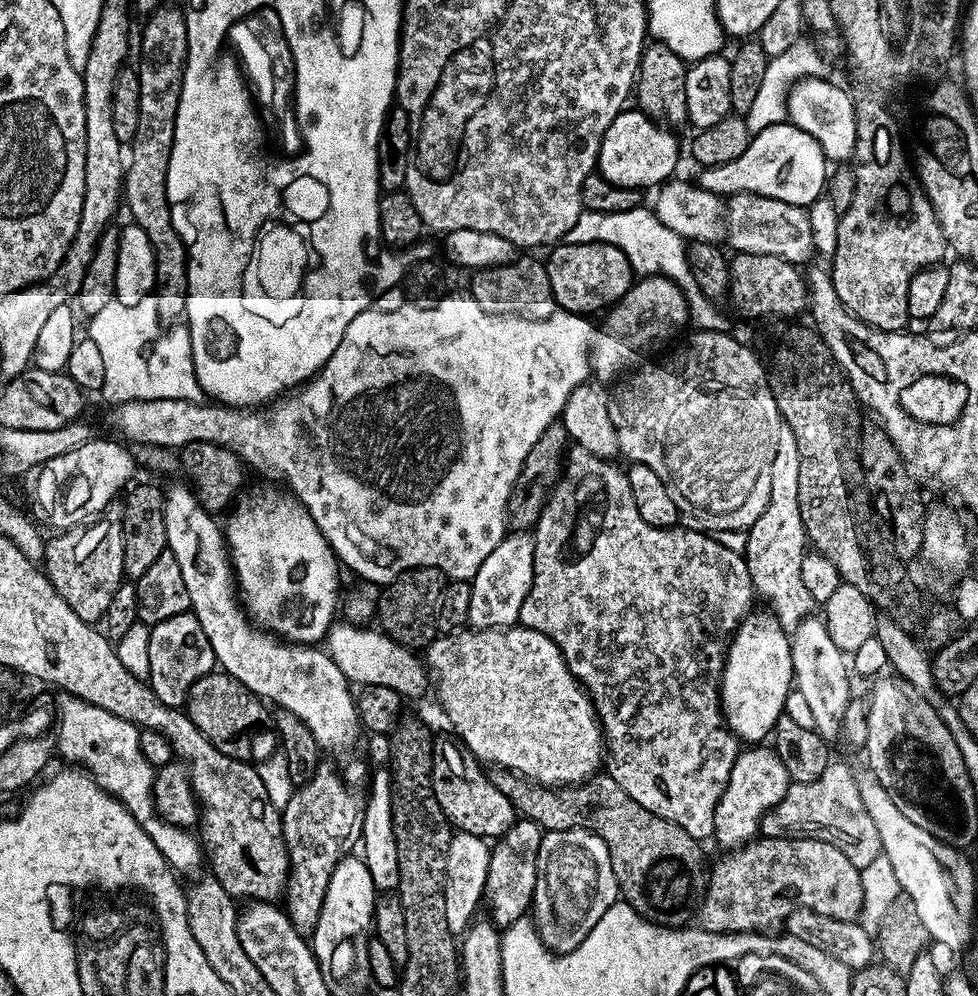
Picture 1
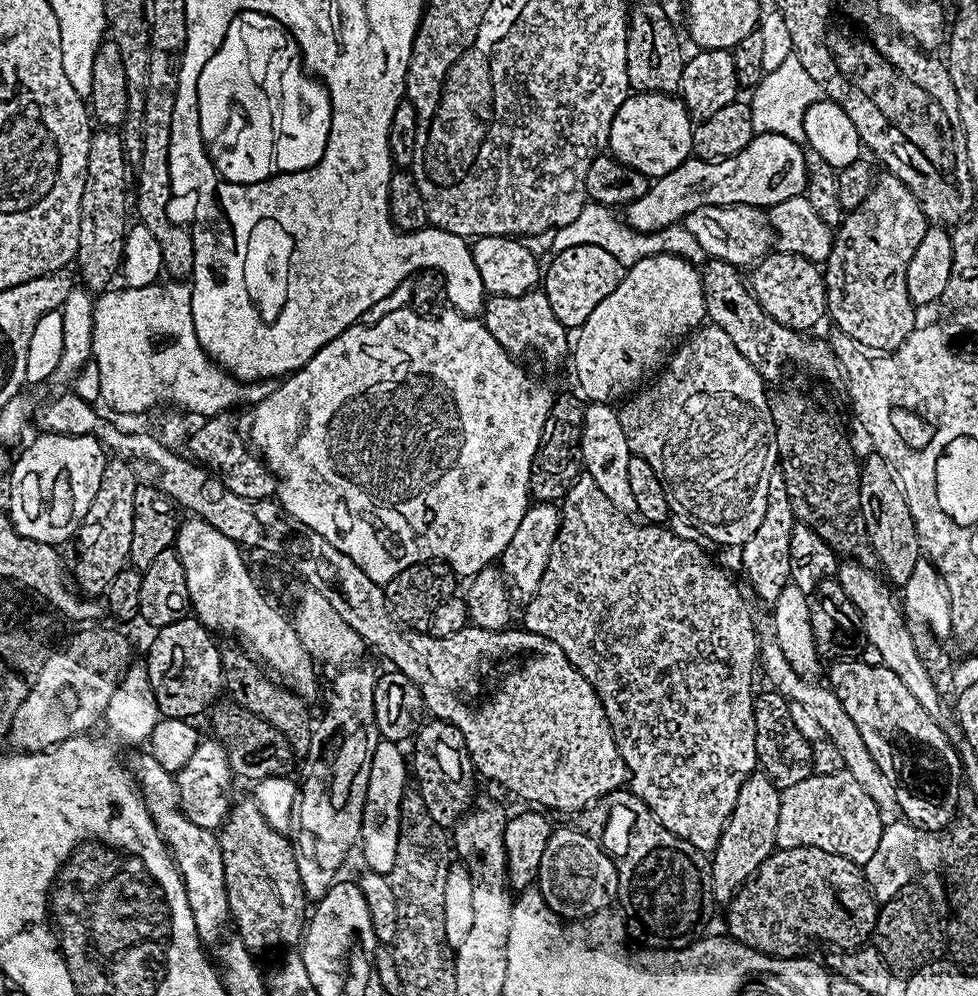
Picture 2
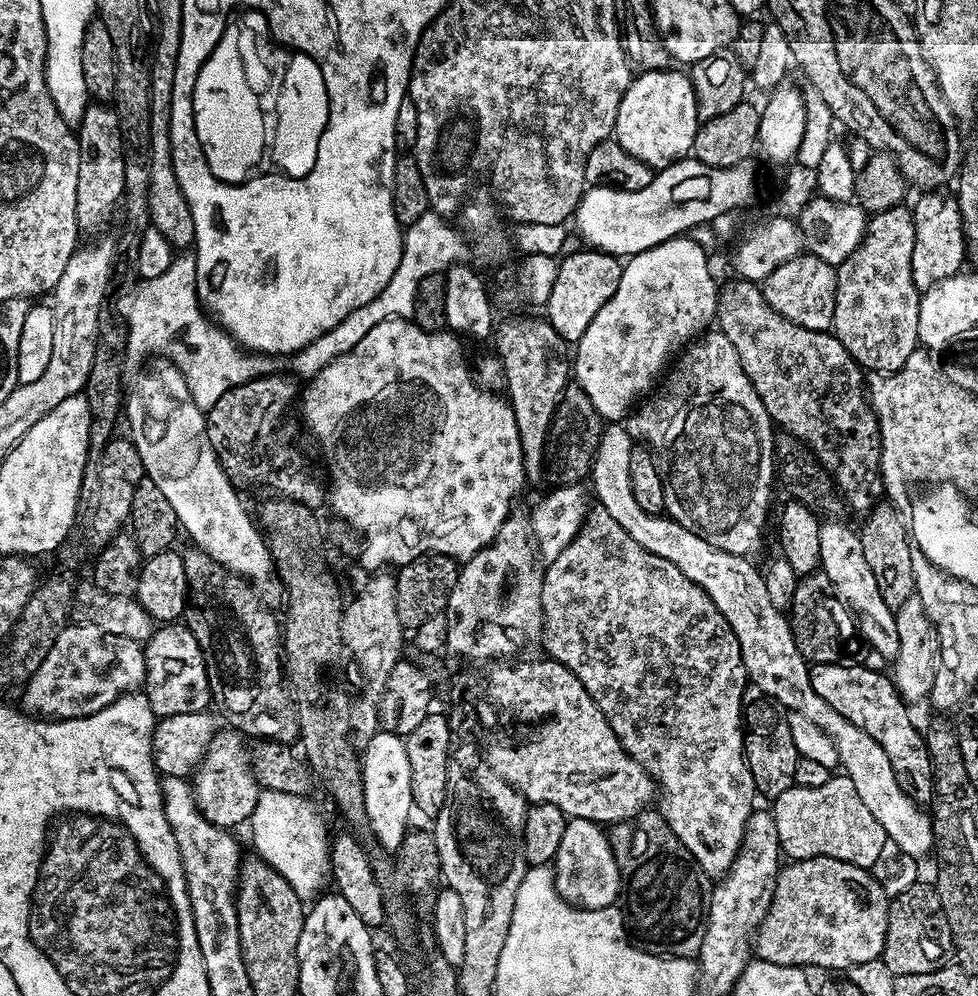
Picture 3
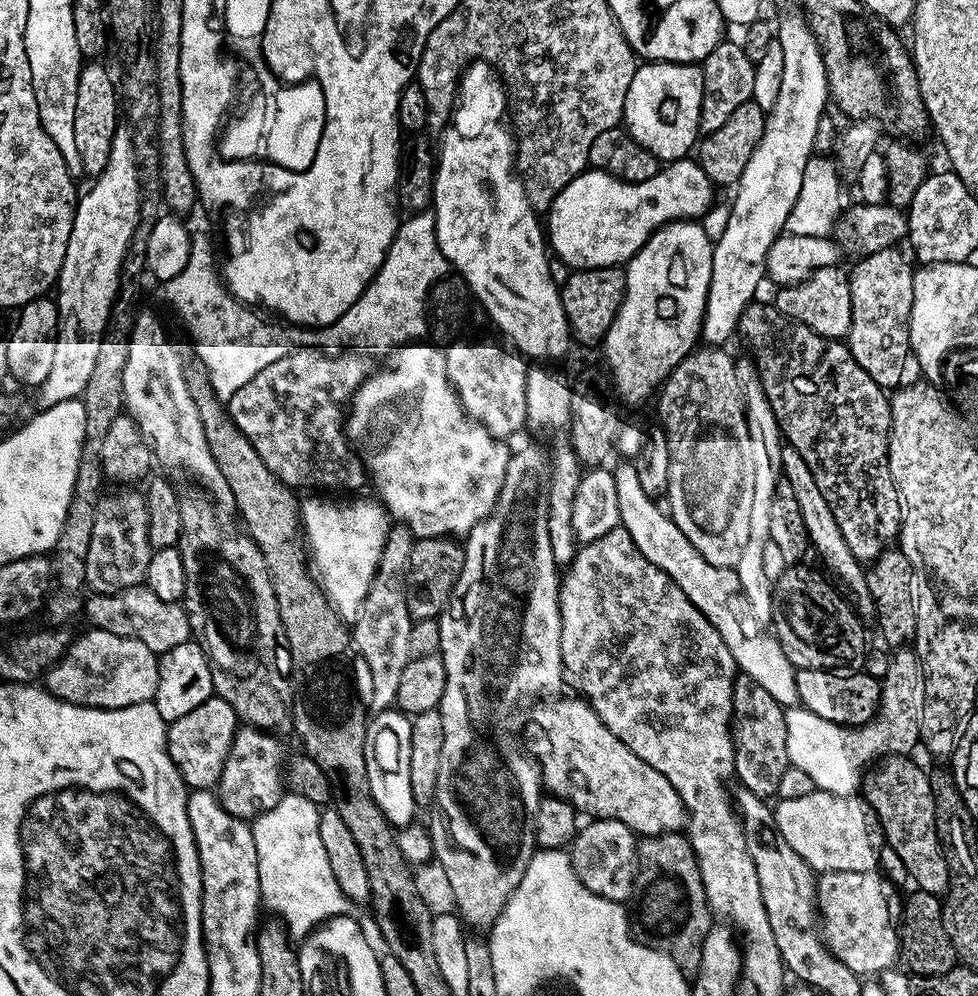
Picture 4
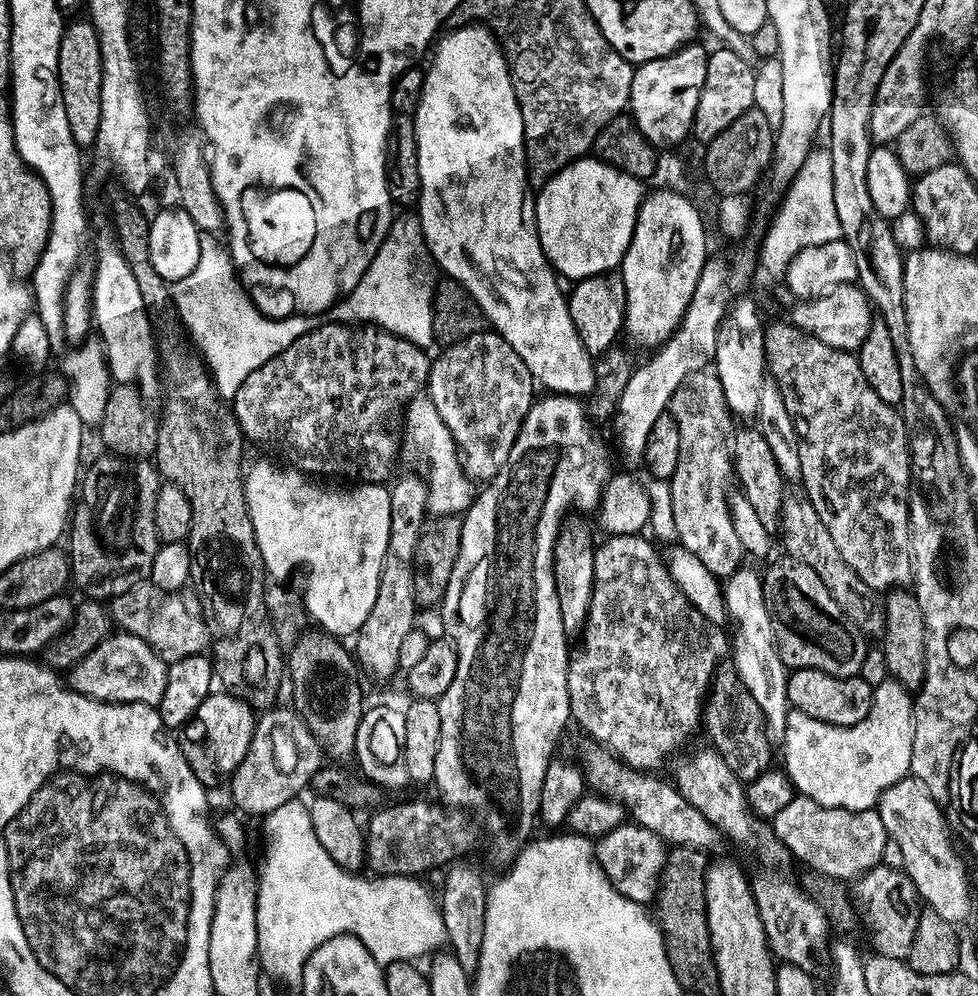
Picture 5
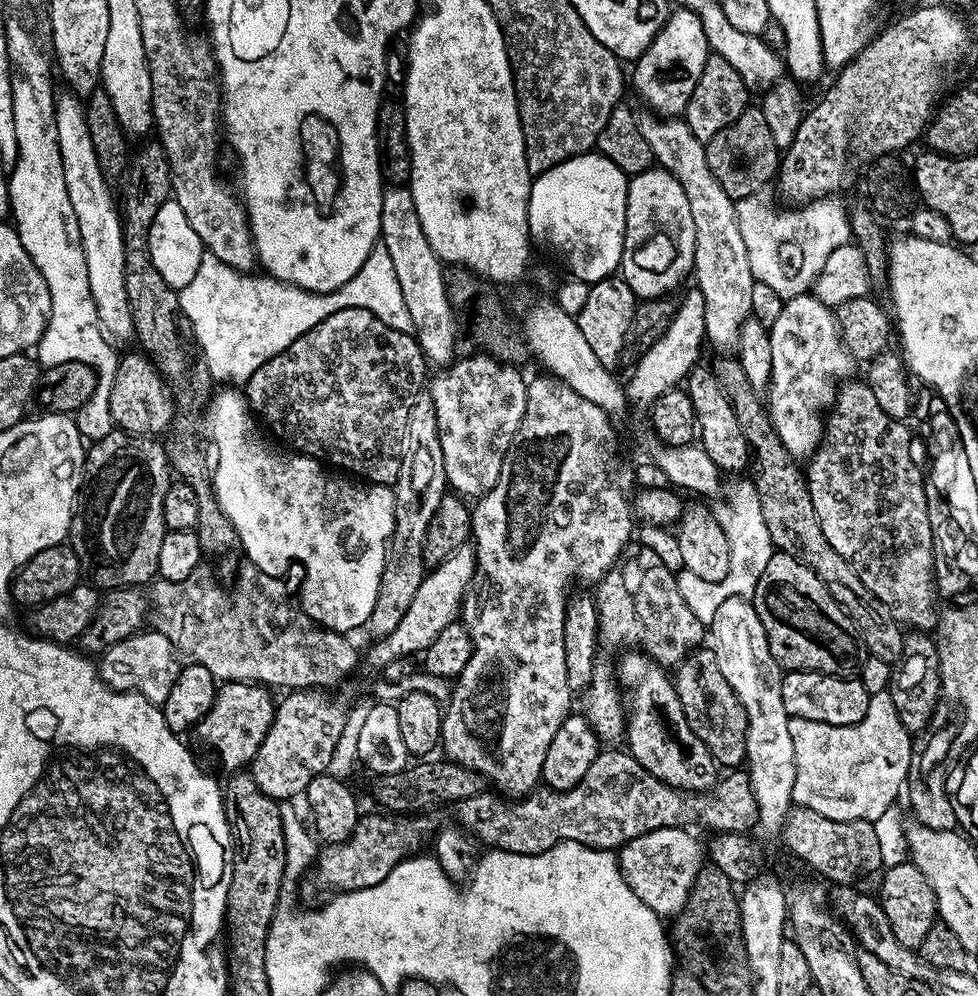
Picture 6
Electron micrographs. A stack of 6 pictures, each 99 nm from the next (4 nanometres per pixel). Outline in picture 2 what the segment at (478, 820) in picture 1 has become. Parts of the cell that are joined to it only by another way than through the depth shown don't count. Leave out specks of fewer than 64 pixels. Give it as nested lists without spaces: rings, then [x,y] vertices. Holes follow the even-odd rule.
[[[432,718],[421,723],[420,730],[411,741],[410,747],[412,747],[410,772],[414,777],[415,791],[422,794],[422,802],[426,802],[426,810],[430,810],[430,818],[434,818],[434,822],[438,822],[444,829],[451,829],[460,823],[460,817],[465,815],[474,804],[474,801],[472,801],[472,791],[476,788],[476,780],[472,777],[474,760],[473,757],[472,760],[468,757],[470,749],[466,738],[462,734],[462,730],[458,730],[458,726]]]

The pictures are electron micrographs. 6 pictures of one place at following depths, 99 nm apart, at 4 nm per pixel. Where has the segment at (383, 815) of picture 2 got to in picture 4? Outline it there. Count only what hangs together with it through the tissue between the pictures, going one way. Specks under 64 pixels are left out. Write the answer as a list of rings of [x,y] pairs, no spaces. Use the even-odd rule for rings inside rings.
[[[399,710],[377,711],[369,719],[366,730],[366,778],[370,778],[370,794],[374,794],[374,802],[396,830],[408,827],[417,819],[418,806],[414,794],[410,794],[411,733],[411,719]]]

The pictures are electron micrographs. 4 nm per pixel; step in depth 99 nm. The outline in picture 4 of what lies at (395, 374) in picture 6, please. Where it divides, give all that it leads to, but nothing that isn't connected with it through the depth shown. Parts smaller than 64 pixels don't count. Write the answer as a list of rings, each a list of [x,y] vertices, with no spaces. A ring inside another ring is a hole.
[[[318,348],[297,349],[295,352],[286,354],[286,358],[278,358],[278,362],[270,362],[270,366],[266,366],[266,370],[258,370],[258,374],[254,374],[254,378],[250,378],[250,382],[246,382],[246,386],[242,386],[226,401],[228,417],[234,422],[234,426],[238,426],[238,430],[242,430],[242,434],[251,442],[254,450],[258,450],[258,458],[262,458],[262,462],[266,462],[266,466],[271,472],[289,488],[293,490],[299,490],[299,488],[360,488],[363,484],[365,487],[364,464],[360,457],[353,452],[352,445],[348,442],[348,435],[344,433],[345,405],[351,401],[356,389],[370,375],[368,360],[362,353],[363,351],[360,350],[340,350],[335,354],[329,354]]]

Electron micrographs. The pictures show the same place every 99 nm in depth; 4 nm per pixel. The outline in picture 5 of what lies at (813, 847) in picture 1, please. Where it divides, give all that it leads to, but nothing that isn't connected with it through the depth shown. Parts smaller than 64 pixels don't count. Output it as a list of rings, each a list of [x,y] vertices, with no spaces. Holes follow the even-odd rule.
[[[881,862],[859,877],[854,887],[855,903],[864,907],[864,916],[872,923],[872,944],[876,947],[873,949],[879,955],[907,961],[922,911],[922,901],[908,875],[899,868],[890,868]],[[900,895],[904,895],[904,904],[900,901]]]

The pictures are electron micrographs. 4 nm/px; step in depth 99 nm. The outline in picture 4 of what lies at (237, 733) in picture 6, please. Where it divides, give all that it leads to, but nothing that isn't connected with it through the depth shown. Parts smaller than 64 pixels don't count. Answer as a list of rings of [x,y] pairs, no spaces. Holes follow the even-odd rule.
[[[215,694],[206,702],[202,702],[202,706],[190,710],[190,714],[167,725],[168,753],[189,789],[215,789],[219,785],[222,770],[226,766],[226,758],[236,737],[237,727],[238,717],[230,702]]]

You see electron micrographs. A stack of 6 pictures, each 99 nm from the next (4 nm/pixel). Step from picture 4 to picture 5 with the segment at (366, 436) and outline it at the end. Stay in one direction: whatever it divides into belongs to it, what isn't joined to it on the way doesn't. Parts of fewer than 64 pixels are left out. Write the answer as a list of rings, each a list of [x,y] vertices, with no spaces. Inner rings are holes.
[[[424,394],[415,396],[403,409],[402,415],[404,415],[403,443],[405,440],[405,442],[424,459],[424,464],[428,467],[428,474],[426,473],[426,483],[428,485],[427,511],[431,513],[432,516],[454,516],[467,512],[468,507],[472,505],[474,499],[474,488],[472,492],[474,484],[463,470],[462,457],[454,442],[454,438],[450,434],[450,430],[446,430],[446,422],[442,422],[442,418],[438,414],[434,402],[428,399],[427,395]]]

